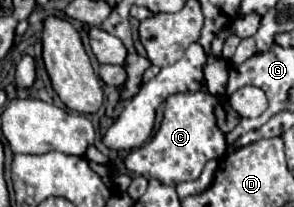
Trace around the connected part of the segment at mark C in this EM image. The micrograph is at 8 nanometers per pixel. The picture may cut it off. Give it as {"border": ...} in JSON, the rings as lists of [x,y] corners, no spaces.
{"border":[[[185,91],[169,95],[165,101],[165,113],[159,131],[143,147],[133,149],[127,155],[125,167],[137,175],[143,175],[145,179],[159,179],[161,183],[173,187],[181,181],[197,179],[207,161],[221,159],[227,149],[225,135],[215,123],[215,103],[217,99],[207,91]]]}

